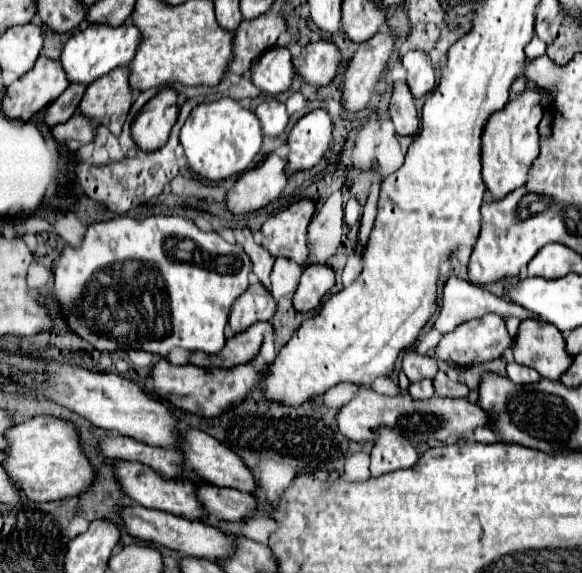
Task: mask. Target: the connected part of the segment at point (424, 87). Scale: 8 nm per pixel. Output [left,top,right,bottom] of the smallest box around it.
[401,49,435,99]

